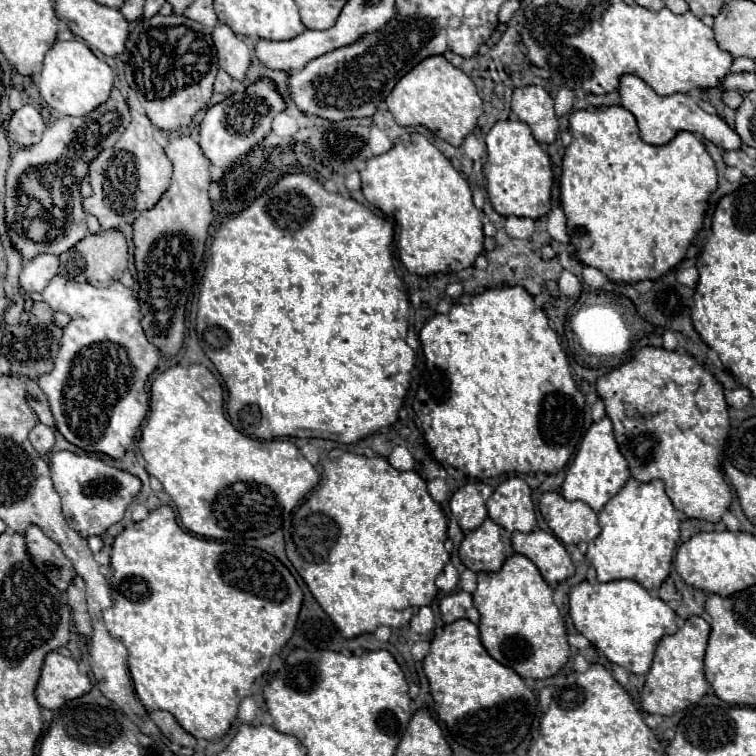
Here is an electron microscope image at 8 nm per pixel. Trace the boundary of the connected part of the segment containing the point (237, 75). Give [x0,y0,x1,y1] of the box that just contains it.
[213,24,251,82]

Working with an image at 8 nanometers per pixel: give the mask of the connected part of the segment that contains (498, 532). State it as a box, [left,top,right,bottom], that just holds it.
[459,518,511,574]

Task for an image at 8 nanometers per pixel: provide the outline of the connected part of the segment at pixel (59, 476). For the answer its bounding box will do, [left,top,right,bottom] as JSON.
[51,452,141,536]

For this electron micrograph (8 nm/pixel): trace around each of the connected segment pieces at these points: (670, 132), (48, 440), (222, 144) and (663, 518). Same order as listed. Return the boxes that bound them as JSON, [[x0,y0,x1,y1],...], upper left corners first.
[[619,74,741,150],[29,424,55,456],[199,80,285,168],[587,478,680,592]]

